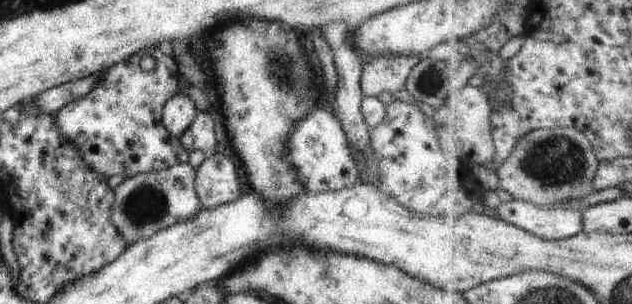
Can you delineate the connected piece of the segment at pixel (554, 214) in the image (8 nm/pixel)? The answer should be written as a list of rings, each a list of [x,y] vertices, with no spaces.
[[[516,198],[511,202],[496,201],[495,207],[502,220],[540,238],[567,239],[585,230],[584,217],[580,210],[562,207],[544,209],[534,203]]]

